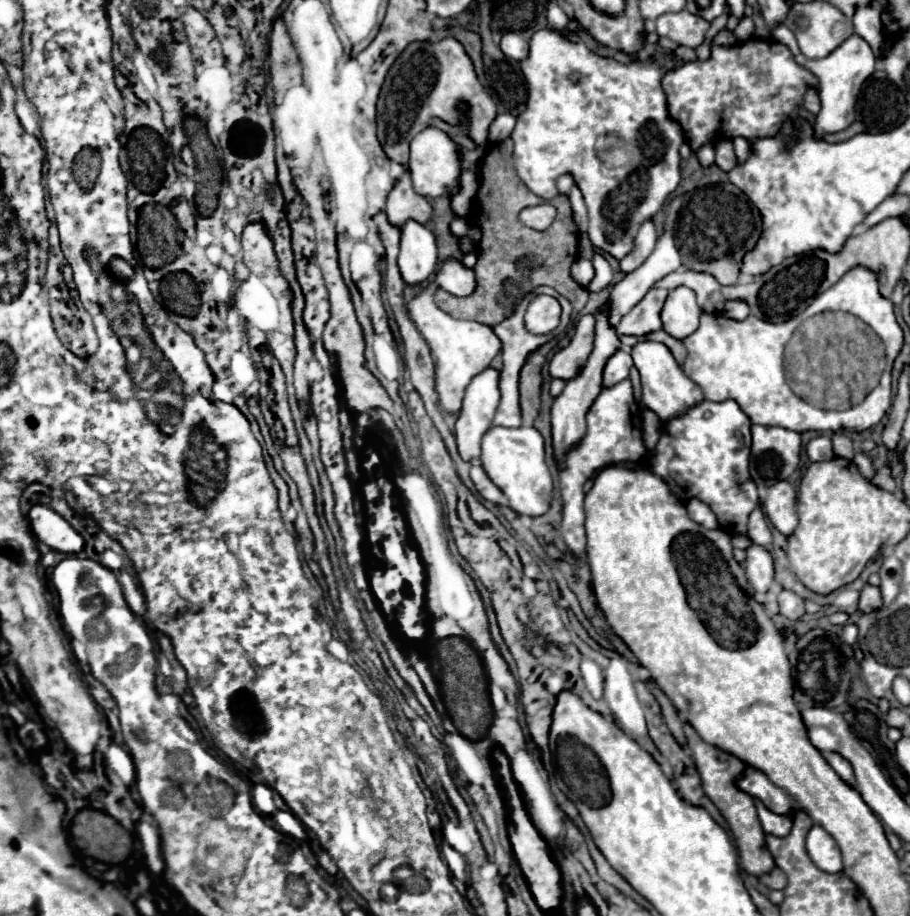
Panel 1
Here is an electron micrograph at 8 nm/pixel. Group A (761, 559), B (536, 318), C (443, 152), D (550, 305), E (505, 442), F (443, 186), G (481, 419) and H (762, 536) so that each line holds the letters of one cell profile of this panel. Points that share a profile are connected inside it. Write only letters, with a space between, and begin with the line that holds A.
A
B D
C F
E
G
H

